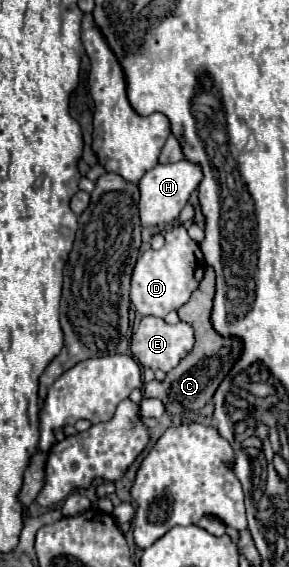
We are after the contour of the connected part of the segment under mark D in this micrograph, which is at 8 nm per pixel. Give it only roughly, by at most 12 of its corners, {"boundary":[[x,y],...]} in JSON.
{"boundary":[[180,225],[132,271],[142,315],[180,309],[204,275],[204,257]]}

